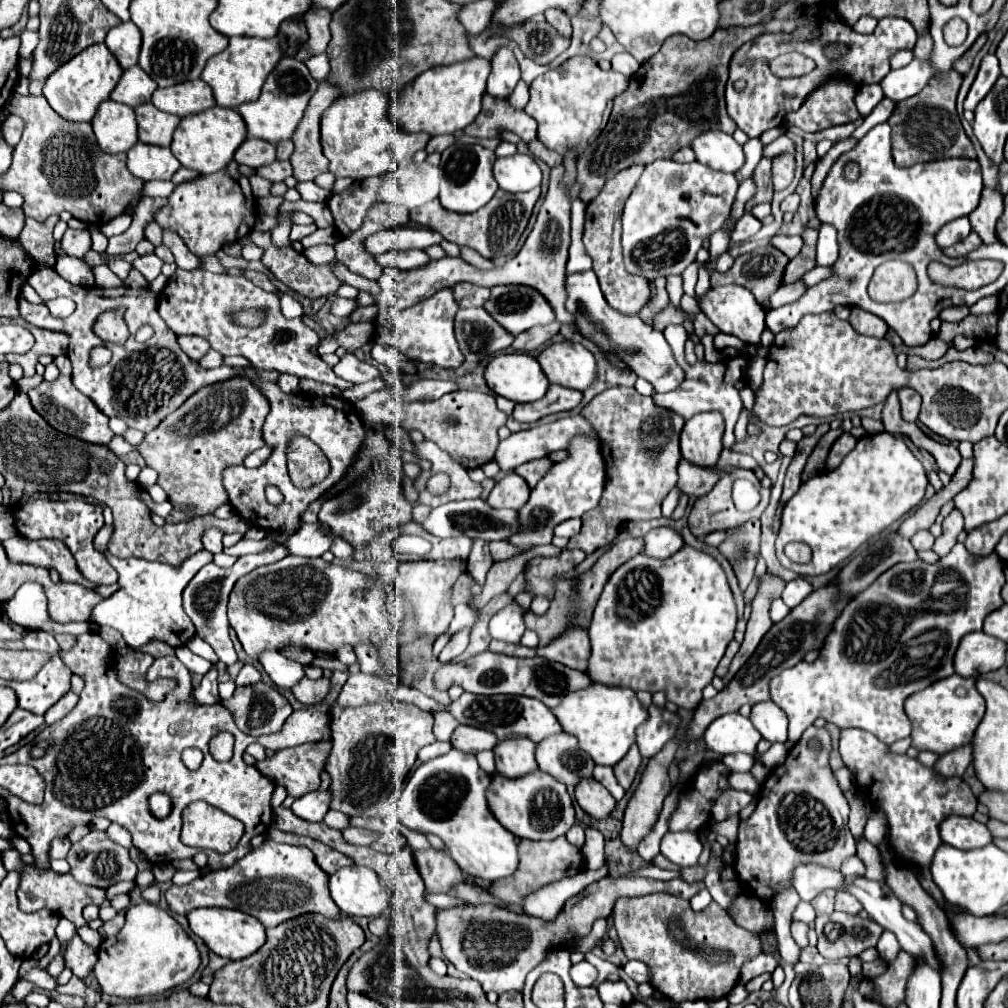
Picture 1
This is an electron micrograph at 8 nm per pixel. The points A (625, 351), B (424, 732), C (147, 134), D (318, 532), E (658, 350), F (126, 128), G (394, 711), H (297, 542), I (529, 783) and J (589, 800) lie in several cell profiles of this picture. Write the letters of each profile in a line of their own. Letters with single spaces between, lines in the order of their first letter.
A E
B G
C
D H
F
I
J

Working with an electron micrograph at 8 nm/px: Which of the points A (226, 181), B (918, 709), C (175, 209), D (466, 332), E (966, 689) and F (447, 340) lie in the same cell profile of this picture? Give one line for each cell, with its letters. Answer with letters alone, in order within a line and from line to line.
A C
B E
D
F

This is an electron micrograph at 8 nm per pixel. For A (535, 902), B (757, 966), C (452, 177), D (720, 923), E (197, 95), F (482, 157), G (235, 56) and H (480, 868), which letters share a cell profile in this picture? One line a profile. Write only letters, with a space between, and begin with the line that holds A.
A
B
C F
D
E
G
H

